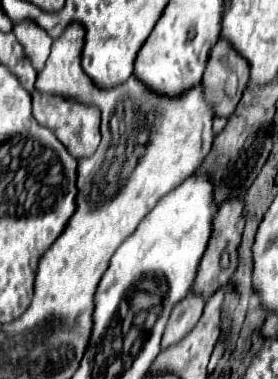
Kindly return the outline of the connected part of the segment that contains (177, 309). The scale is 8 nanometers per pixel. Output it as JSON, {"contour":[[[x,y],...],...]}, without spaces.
{"contour":[[[188,292],[172,310],[168,326],[164,330],[164,338],[162,338],[162,348],[172,346],[174,342],[180,342],[180,338],[184,338],[200,320],[202,310],[204,310],[204,296],[196,294],[196,292]]]}

